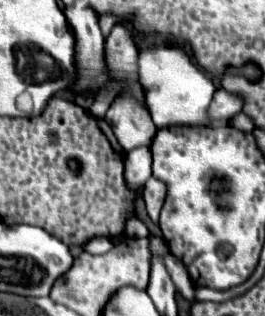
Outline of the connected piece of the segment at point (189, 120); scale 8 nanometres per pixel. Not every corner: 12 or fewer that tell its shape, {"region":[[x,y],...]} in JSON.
{"region":[[142,49],[158,129],[202,125],[216,87],[182,49]]}

